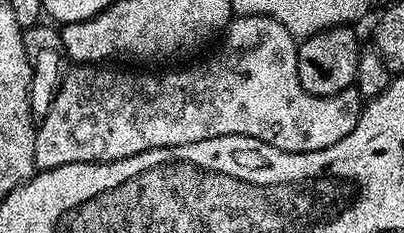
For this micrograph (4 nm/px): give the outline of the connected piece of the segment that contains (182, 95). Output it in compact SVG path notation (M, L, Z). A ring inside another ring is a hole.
M237 16L230 20L221 42L221 49L210 60L205 60L202 64L193 64L190 68L181 68L178 72L161 72L158 76L153 72L116 72L113 66L70 67L62 75L61 85L55 94L55 102L51 102L51 110L47 110L47 114L40 117L39 123L36 125L36 167L44 170L55 166L67 166L75 162L102 164L103 162L134 156L143 150L187 146L191 142L203 142L207 138L219 138L220 136L255 138L259 142L267 142L267 146L275 146L284 152L314 152L315 150L327 150L327 146L335 146L335 142L343 142L343 138L347 138L347 134L351 134L351 130L355 130L363 107L363 97L360 91L356 87L351 87L334 96L316 96L307 90L303 90L303 82L299 82L299 70L297 69L298 41L274 16Z

